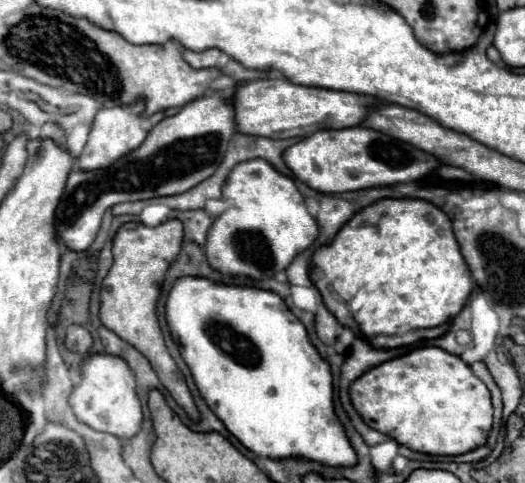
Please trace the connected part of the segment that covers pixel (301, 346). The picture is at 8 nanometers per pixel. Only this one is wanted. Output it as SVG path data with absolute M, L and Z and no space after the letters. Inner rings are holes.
M187 277L173 285L165 309L169 331L191 369L201 397L249 451L267 459L301 457L329 467L355 467L359 463L345 427L335 415L331 367L309 341L303 323L277 293Z

